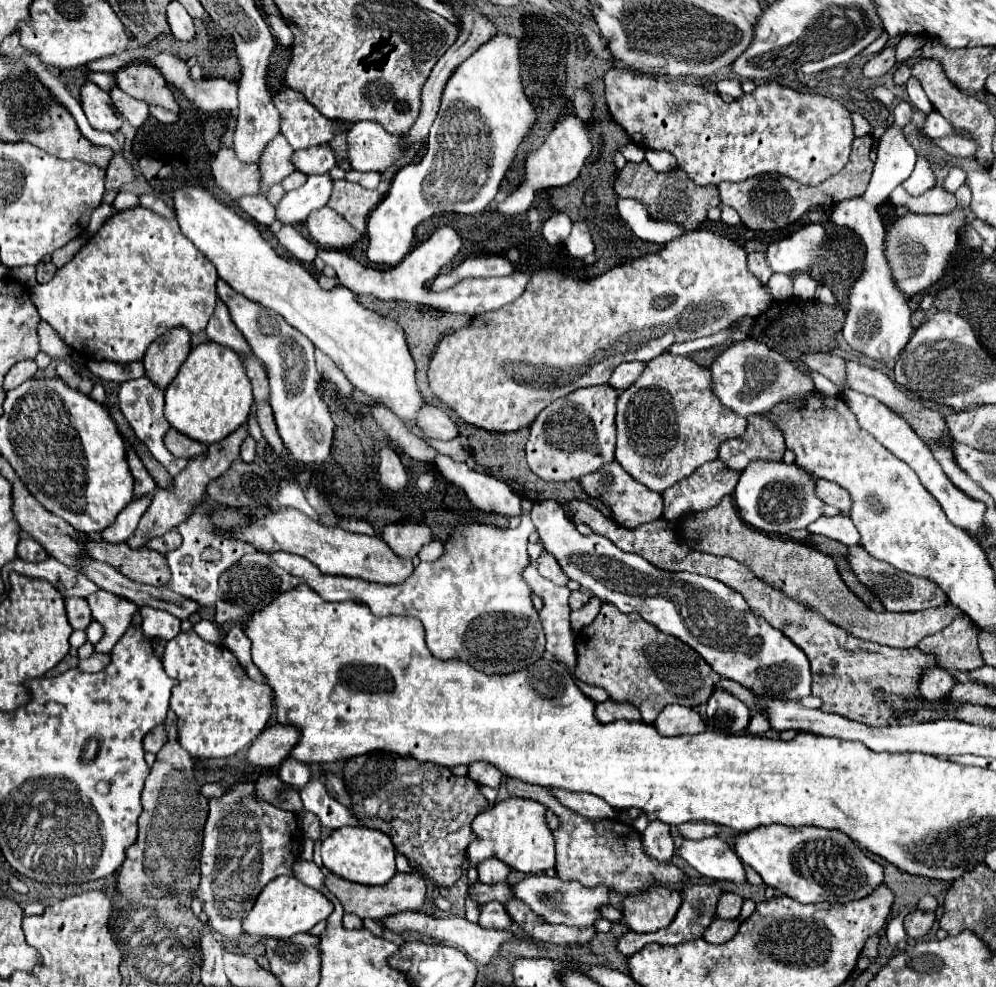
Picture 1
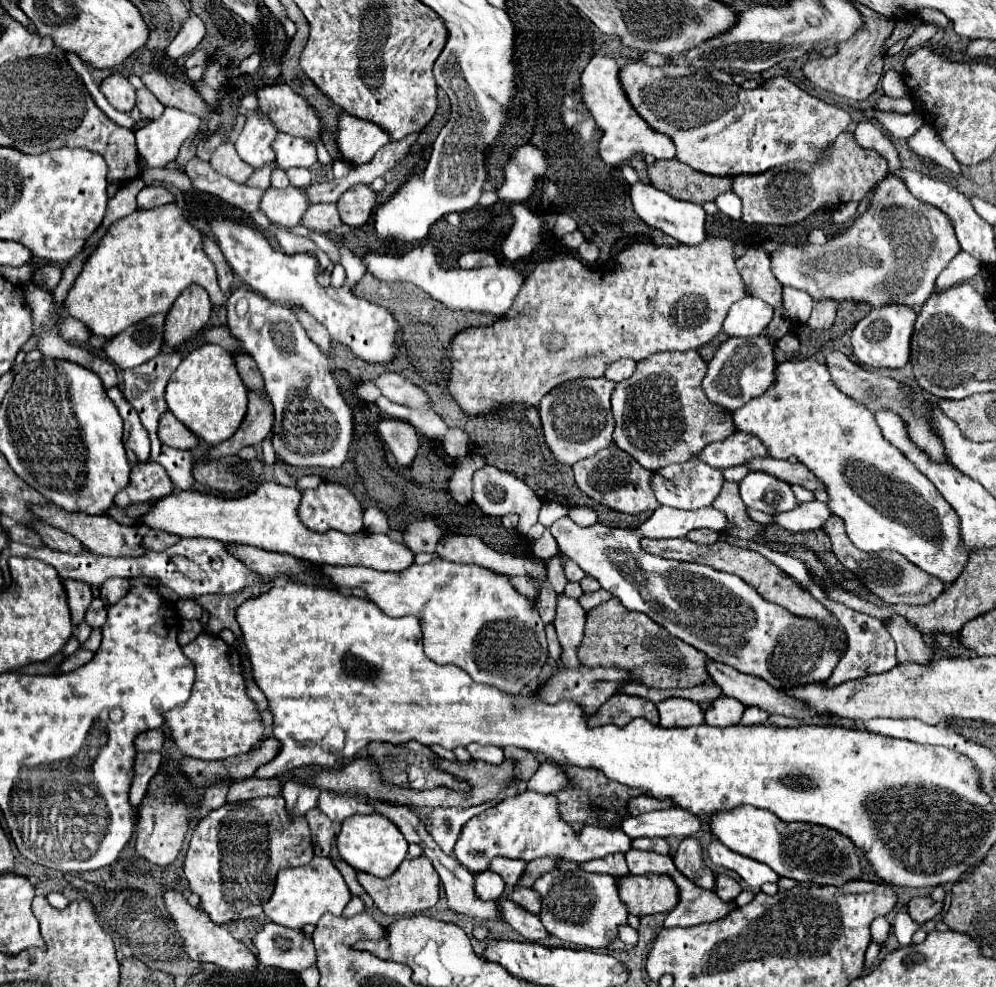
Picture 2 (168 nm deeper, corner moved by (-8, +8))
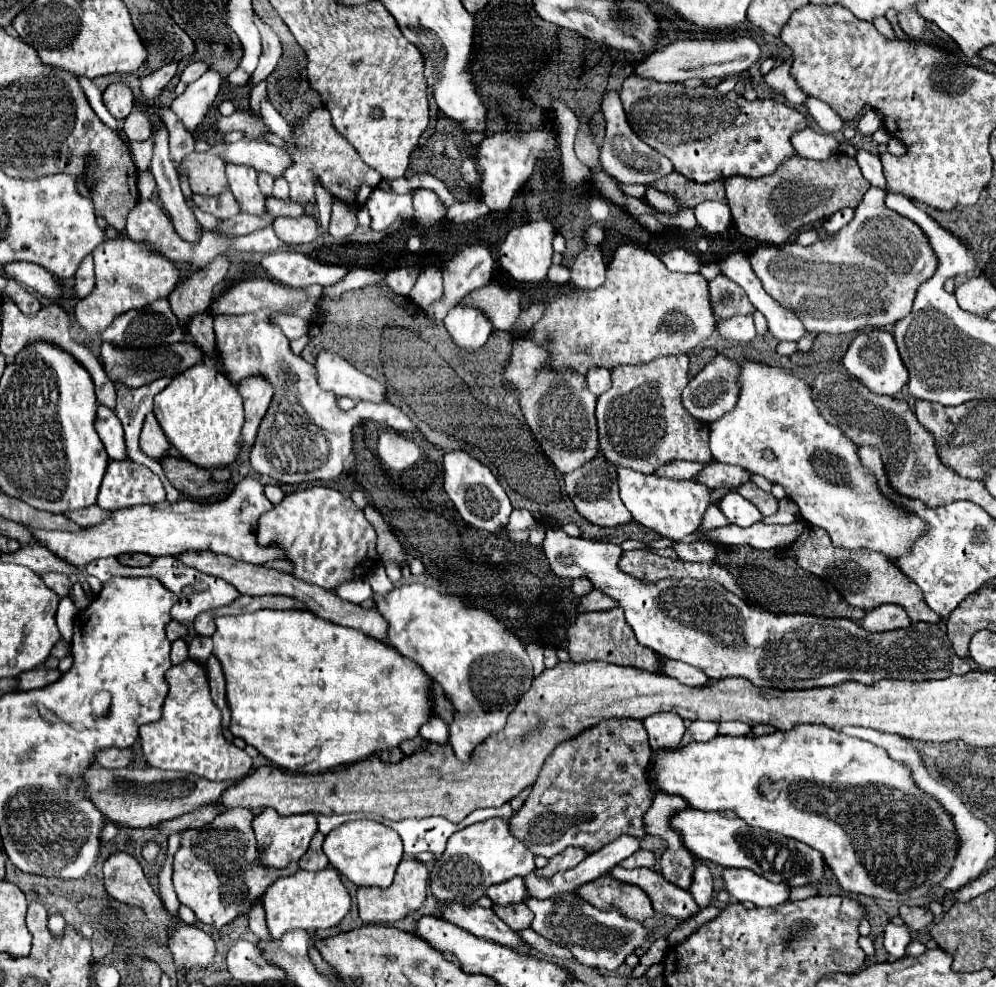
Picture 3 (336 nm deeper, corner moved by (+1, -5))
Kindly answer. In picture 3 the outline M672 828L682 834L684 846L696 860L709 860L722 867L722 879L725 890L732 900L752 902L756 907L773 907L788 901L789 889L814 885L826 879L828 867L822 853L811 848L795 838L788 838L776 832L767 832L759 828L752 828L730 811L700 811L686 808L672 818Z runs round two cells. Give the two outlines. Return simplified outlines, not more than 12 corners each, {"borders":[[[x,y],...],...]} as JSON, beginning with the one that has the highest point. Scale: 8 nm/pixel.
{"borders":[[[730,811],[672,818],[696,860],[790,888],[826,879],[822,853]],[[722,868],[732,900],[773,907],[788,901],[786,883],[754,871]]]}

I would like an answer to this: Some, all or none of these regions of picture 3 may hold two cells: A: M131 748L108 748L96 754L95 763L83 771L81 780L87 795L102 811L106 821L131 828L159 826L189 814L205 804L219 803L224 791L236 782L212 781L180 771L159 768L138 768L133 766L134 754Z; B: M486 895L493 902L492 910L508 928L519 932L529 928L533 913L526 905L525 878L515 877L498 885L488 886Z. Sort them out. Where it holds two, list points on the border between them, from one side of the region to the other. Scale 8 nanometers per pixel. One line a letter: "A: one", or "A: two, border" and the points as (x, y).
A: two, border (95, 763), (106, 768), (132, 766)
B: two, border (524, 901), (508, 905), (493, 904)

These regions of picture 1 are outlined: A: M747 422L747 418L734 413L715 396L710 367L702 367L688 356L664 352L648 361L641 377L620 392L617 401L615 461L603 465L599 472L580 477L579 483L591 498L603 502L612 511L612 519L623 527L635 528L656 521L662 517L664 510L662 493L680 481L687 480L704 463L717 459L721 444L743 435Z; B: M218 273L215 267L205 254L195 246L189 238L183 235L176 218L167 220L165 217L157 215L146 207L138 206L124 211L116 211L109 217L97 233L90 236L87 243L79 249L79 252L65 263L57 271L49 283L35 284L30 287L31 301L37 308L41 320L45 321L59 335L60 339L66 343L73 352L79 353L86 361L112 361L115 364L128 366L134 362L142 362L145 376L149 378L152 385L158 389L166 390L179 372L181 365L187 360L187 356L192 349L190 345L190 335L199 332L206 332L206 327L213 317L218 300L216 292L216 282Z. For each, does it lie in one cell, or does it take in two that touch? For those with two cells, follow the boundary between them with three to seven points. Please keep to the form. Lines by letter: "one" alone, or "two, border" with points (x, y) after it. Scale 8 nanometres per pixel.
A: two, border (615, 460), (636, 480), (661, 494)
B: two, border (190, 334), (183, 327), (177, 327), (168, 331), (146, 349), (142, 356), (142, 361)

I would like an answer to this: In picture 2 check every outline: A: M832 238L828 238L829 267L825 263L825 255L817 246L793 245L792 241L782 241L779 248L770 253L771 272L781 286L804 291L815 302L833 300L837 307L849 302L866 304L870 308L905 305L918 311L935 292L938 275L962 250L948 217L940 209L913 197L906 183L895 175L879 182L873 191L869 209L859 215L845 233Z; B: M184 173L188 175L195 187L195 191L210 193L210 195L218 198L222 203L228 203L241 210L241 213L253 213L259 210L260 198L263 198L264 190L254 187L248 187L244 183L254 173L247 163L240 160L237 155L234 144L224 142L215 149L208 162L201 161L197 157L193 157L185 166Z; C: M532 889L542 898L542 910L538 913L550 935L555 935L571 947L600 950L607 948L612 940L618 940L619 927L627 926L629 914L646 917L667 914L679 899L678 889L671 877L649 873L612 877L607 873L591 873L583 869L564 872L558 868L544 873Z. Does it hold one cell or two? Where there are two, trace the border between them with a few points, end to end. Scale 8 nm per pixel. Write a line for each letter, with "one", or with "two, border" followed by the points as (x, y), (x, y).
A: one
B: two, border (208, 162), (216, 172), (227, 176), (237, 183), (243, 184)
C: two, border (616, 878), (615, 884), (618, 898), (629, 913)

